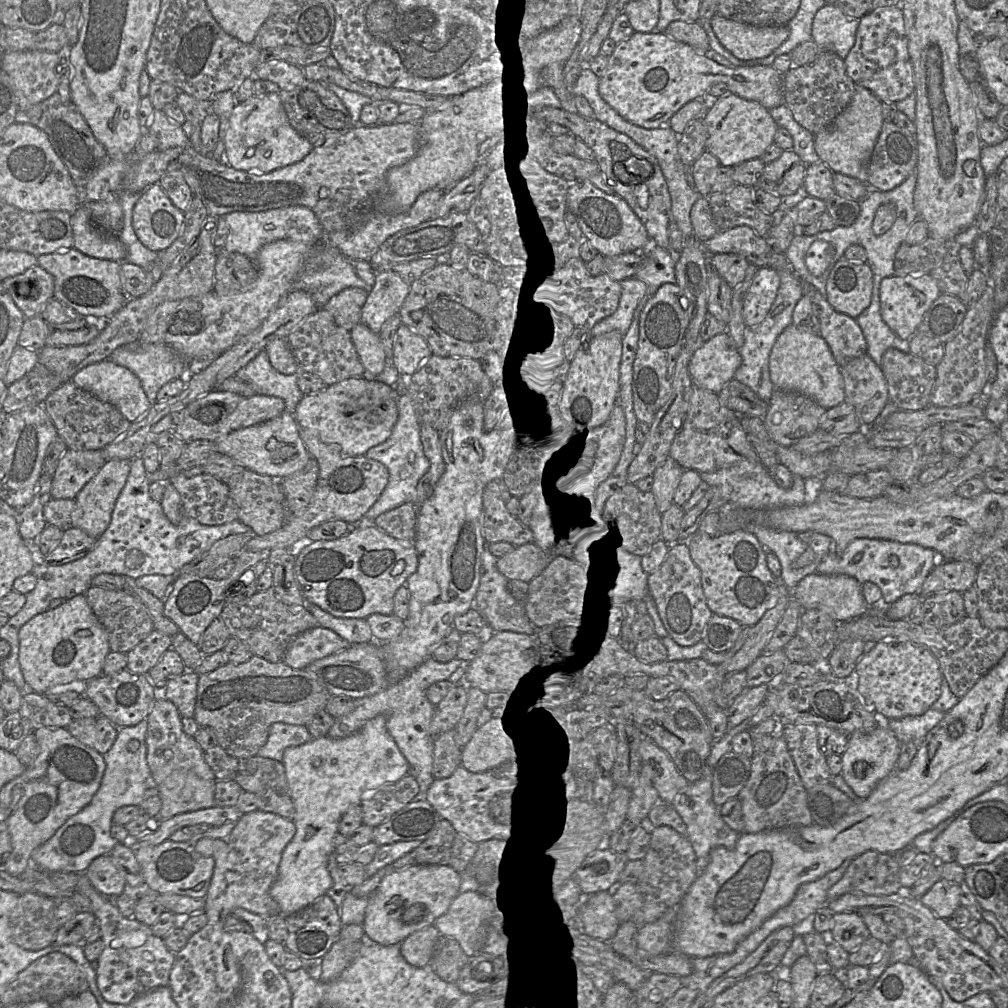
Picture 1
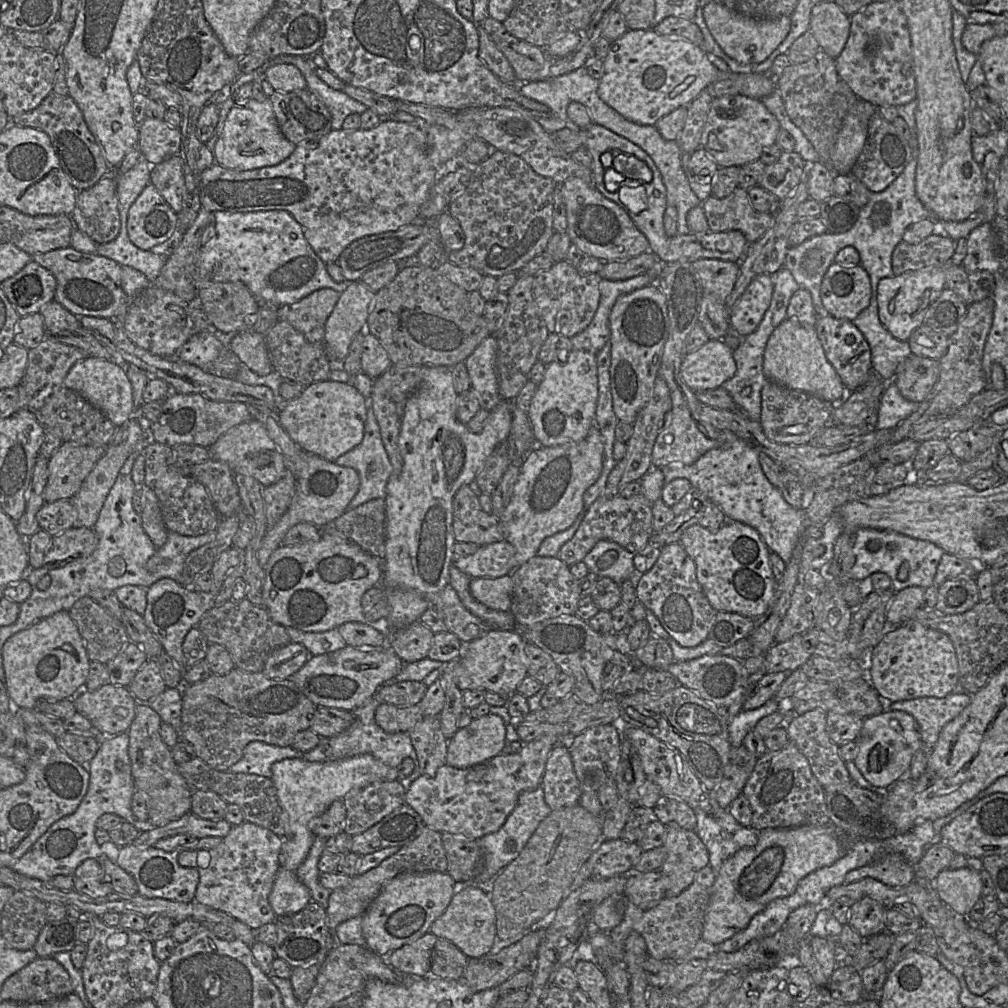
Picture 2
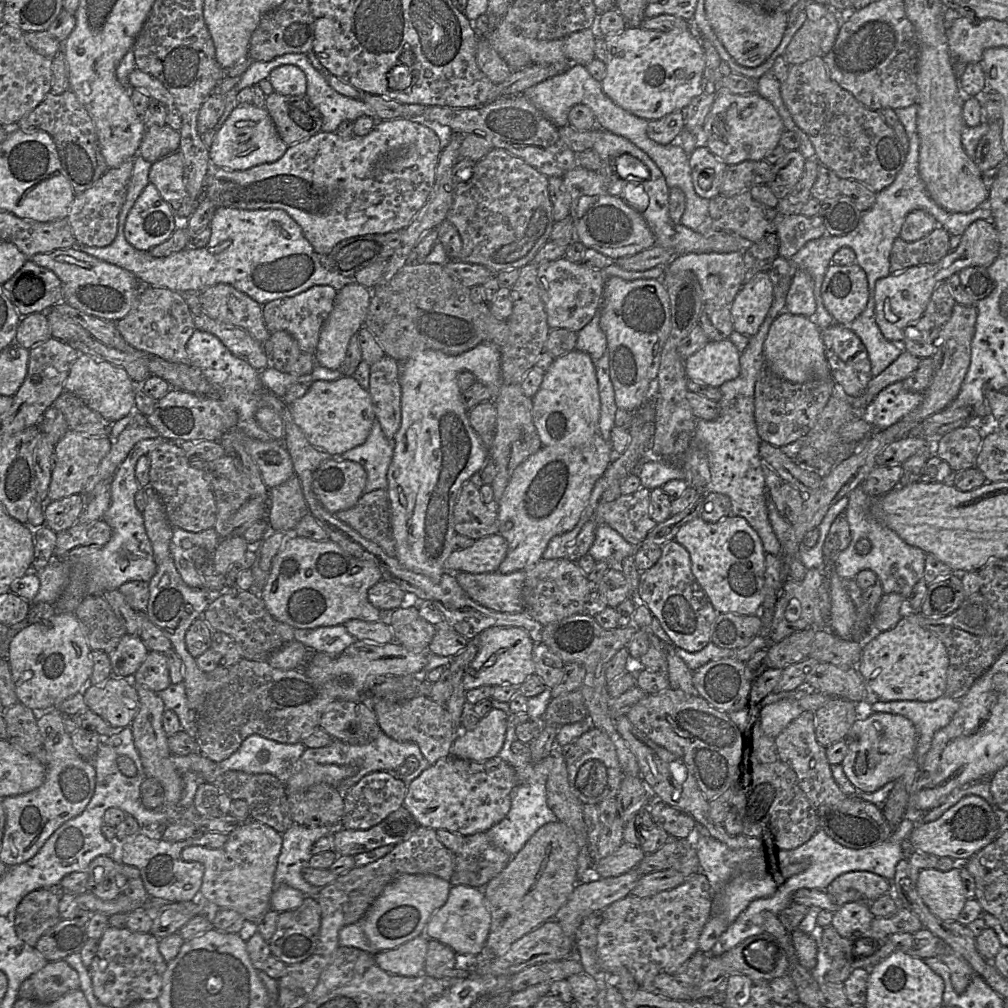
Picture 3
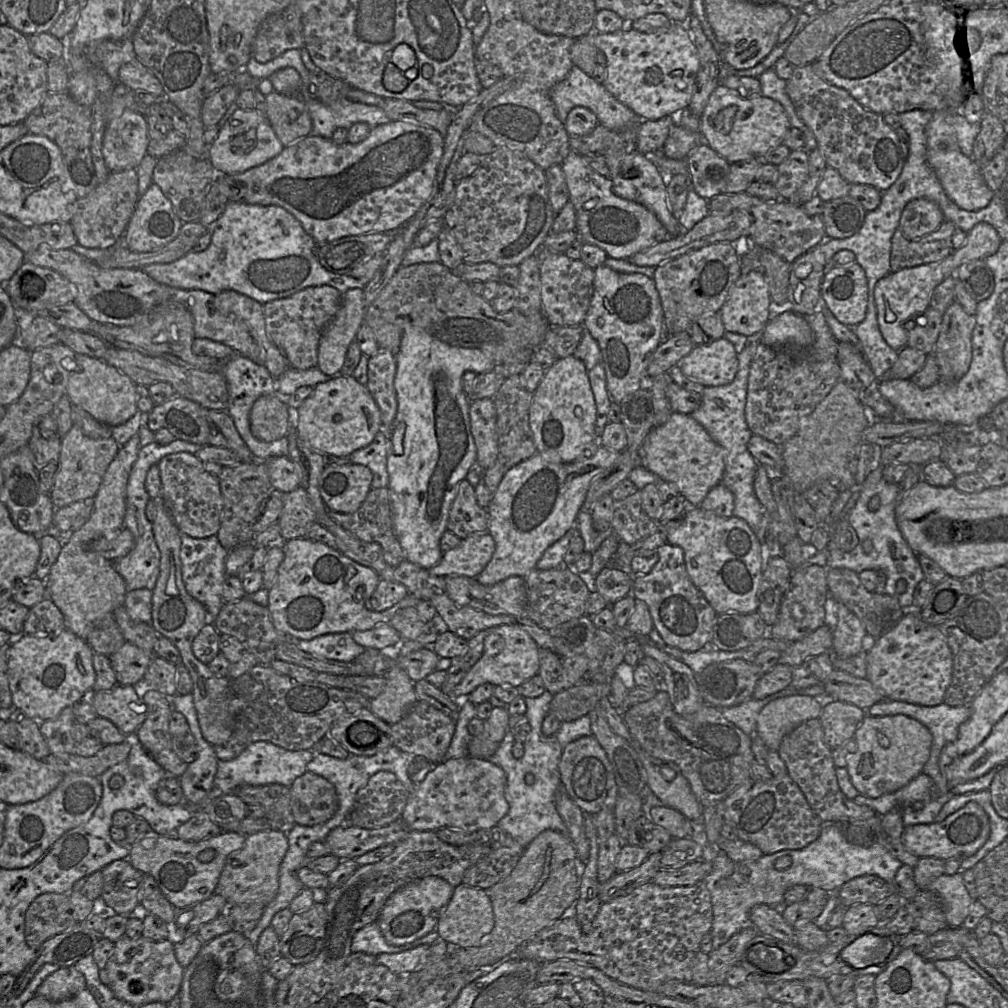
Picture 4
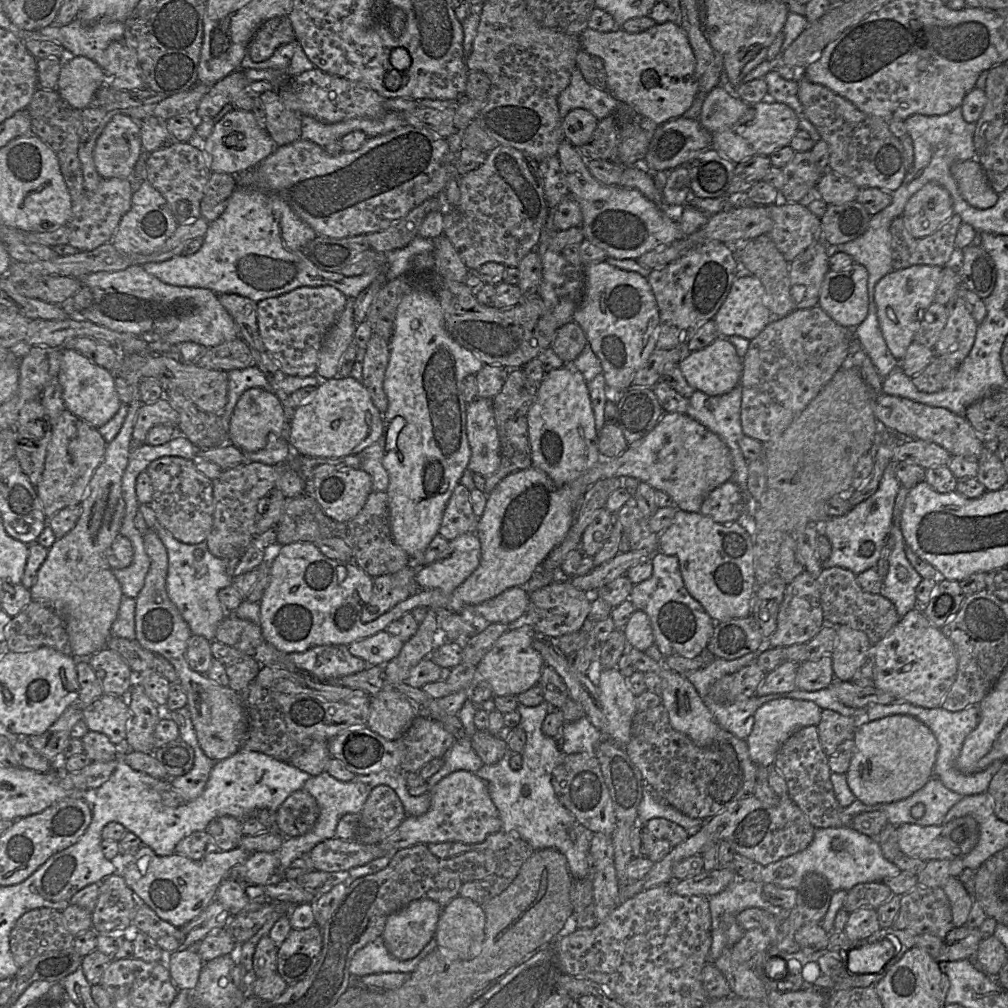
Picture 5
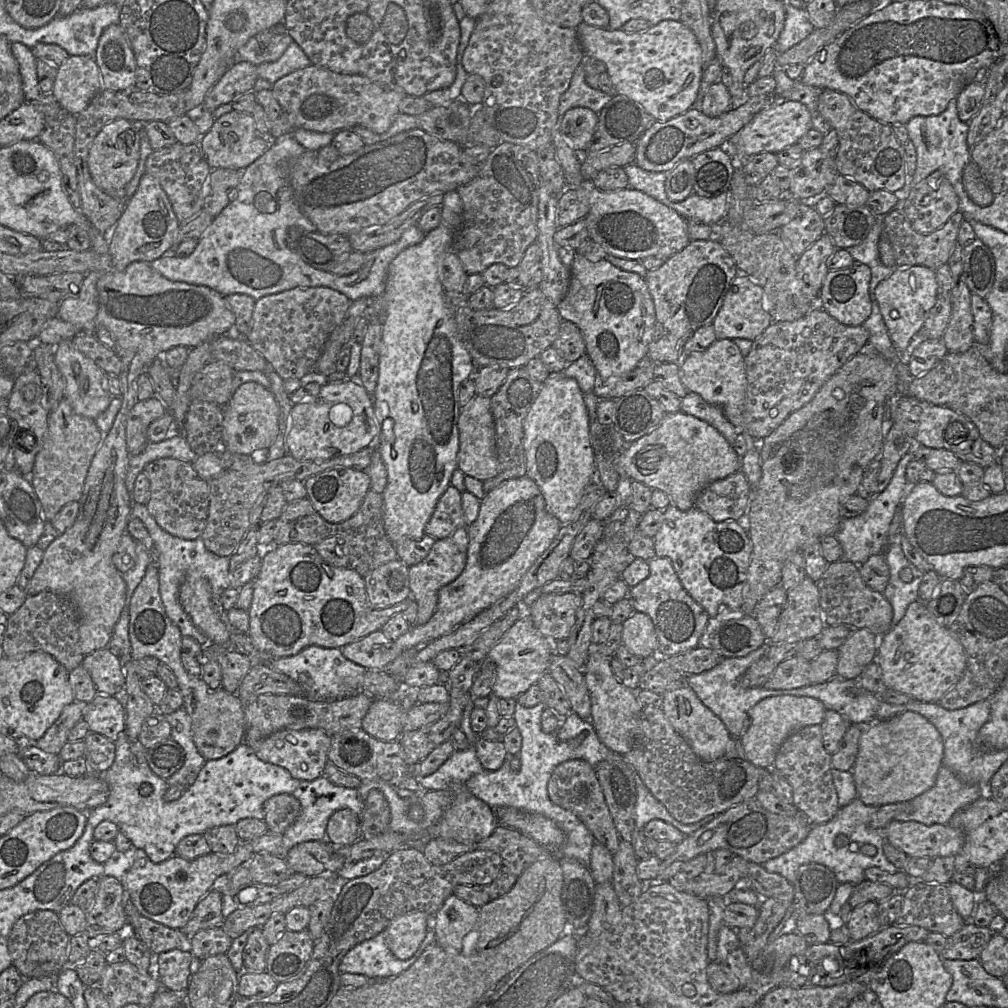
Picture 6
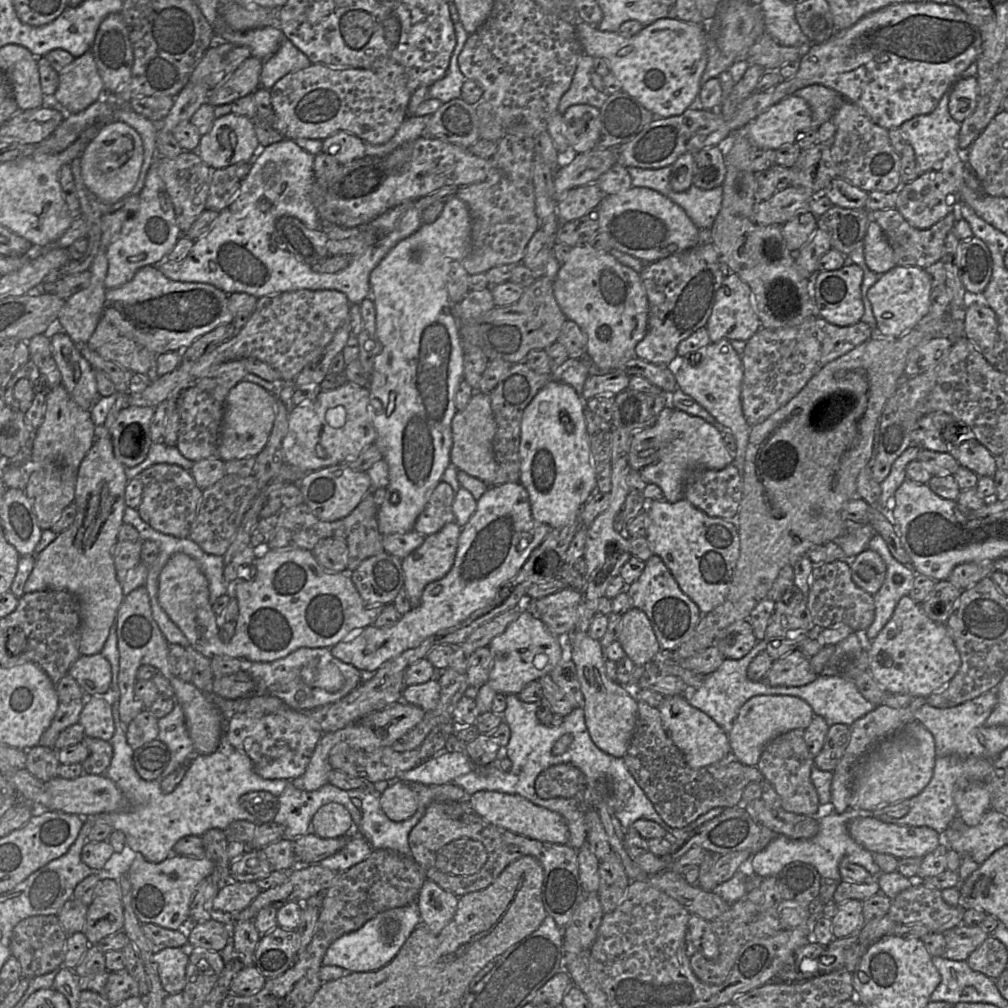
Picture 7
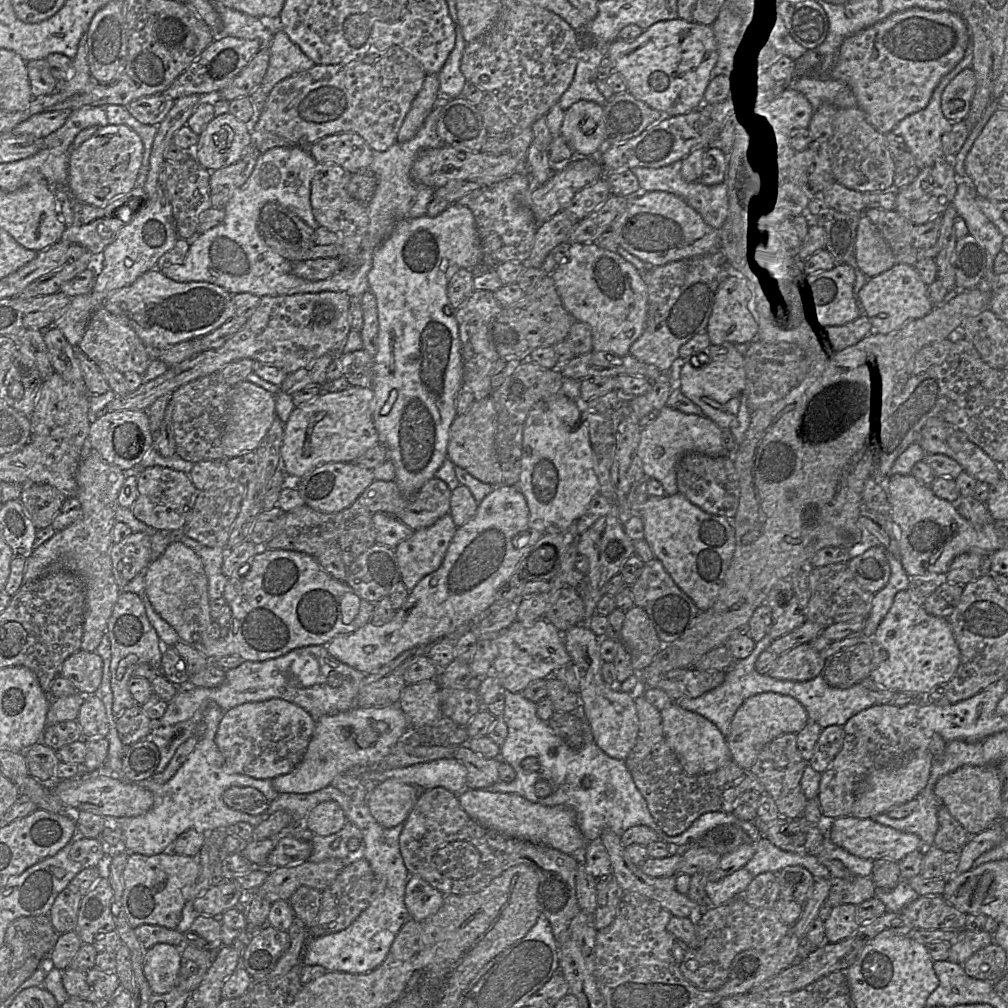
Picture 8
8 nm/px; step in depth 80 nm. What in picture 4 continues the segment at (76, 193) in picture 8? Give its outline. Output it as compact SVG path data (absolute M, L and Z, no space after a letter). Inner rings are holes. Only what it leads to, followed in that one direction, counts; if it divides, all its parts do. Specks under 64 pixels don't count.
M124 109L104 131L102 155L106 167L110 172L136 169L147 154L149 141L145 117Z

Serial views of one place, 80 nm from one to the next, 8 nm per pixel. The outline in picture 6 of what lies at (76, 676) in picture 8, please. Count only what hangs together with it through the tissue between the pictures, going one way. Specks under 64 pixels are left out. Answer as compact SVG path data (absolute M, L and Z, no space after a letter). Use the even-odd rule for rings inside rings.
M108 648L84 656L79 666L89 673L96 686L97 695L114 695L124 689L123 664Z

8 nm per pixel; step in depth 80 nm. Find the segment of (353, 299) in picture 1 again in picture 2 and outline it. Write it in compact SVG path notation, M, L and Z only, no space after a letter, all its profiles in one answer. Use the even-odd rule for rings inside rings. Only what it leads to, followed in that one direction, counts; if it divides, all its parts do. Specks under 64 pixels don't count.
M331 288L316 290L298 302L277 307L278 320L289 323L311 343L323 342L326 322L341 294Z

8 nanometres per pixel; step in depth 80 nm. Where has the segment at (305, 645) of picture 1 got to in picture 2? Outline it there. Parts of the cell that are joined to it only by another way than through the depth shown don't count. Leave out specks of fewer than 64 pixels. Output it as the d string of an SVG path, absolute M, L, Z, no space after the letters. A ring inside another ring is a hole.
M292 642L268 657L263 672L269 678L286 679L296 674L312 657L303 645Z

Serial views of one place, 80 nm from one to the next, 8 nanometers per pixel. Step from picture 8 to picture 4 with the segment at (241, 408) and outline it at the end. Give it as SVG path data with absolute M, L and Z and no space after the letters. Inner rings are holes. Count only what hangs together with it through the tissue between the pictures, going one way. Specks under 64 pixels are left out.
M278 394L260 396L250 411L250 429L253 436L264 442L287 436L289 407L285 398Z

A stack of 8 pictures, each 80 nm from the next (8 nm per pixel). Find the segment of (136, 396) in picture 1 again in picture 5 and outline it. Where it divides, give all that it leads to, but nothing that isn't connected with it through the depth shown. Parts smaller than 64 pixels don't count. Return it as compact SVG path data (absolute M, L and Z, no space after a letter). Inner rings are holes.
M62 348L59 381L63 388L66 410L84 419L95 427L104 426L118 412L122 402L115 387L115 375L93 363L86 356L73 350Z

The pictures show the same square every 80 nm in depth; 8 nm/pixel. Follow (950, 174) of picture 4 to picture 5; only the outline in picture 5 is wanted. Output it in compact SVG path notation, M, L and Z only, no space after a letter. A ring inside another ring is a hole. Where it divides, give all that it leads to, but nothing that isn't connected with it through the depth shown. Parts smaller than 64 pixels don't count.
M976 158L953 163L950 172L961 196L972 207L988 209L997 202L998 194L991 187Z

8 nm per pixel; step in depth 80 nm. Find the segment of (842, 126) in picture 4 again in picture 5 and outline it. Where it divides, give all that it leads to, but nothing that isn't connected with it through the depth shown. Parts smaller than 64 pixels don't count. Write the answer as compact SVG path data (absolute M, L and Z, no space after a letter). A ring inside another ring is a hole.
M798 76L798 98L805 117L828 144L828 170L851 180L859 188L879 188L894 192L906 176L906 165L900 139L890 130L888 122L863 113L844 97L829 88Z

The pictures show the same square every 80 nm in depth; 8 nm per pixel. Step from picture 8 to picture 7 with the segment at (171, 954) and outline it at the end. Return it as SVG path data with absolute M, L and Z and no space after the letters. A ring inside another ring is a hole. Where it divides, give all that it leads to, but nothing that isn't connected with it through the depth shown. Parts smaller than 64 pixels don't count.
M165 948L152 955L163 990L167 995L181 993L185 986L188 948Z

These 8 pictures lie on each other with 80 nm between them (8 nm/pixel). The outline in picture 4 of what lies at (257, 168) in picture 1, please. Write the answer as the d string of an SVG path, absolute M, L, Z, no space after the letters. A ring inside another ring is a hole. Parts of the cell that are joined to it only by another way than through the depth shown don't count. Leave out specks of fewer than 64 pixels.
M239 108L229 117L229 119L227 119L225 124L219 129L214 142L209 145L208 159L217 174L231 175L245 172L269 161L280 154L284 147L285 146L278 139L265 114L261 114L254 108L250 110Z

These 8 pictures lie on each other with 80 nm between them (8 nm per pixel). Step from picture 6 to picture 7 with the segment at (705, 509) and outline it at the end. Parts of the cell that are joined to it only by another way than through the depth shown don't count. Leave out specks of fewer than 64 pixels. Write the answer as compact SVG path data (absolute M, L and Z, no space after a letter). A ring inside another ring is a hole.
M734 464L722 470L697 469L689 474L684 499L709 517L734 521L742 501L741 473Z

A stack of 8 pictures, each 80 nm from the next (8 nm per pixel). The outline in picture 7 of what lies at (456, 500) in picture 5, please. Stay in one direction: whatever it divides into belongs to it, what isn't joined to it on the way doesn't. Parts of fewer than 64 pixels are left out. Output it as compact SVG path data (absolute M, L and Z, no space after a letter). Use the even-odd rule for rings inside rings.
M441 481L418 516L414 530L423 536L440 531L446 524L455 521L452 510L455 493L451 486Z

